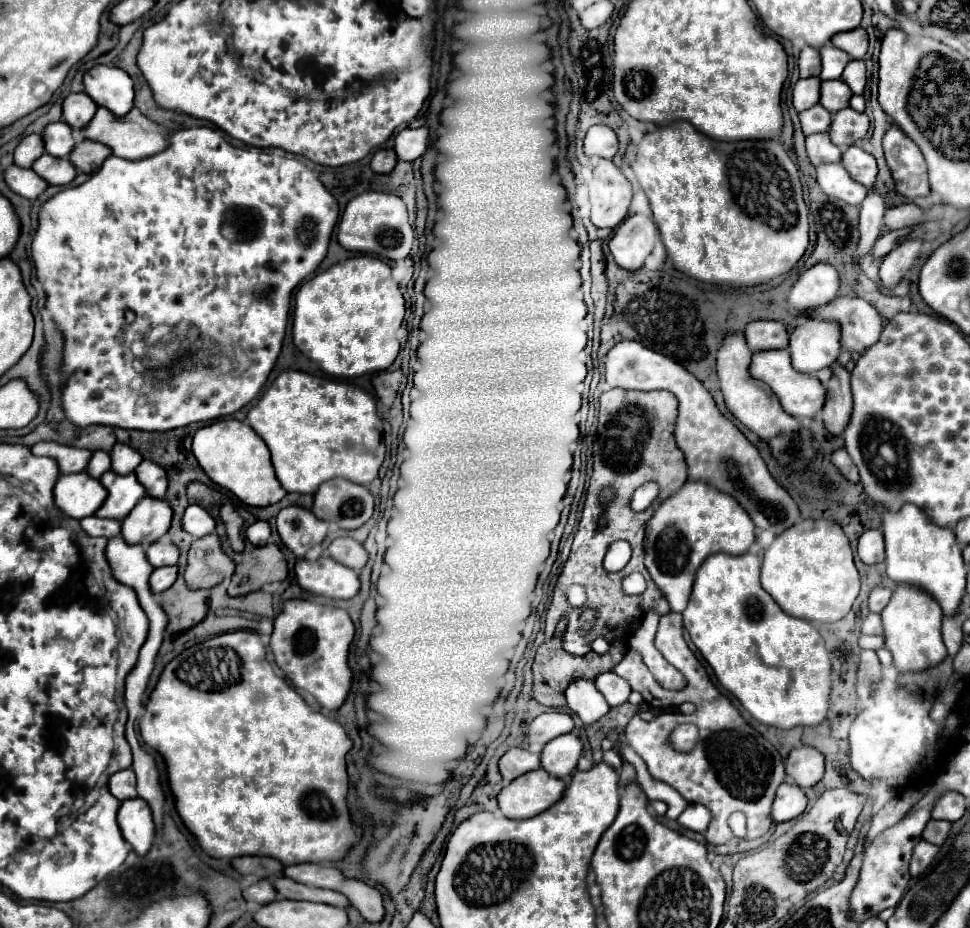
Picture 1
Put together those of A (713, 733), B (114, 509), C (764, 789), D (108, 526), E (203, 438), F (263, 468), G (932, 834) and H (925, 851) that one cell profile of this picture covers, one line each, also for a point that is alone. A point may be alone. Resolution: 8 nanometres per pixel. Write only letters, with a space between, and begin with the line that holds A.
A C
B
D
E F
G
H

